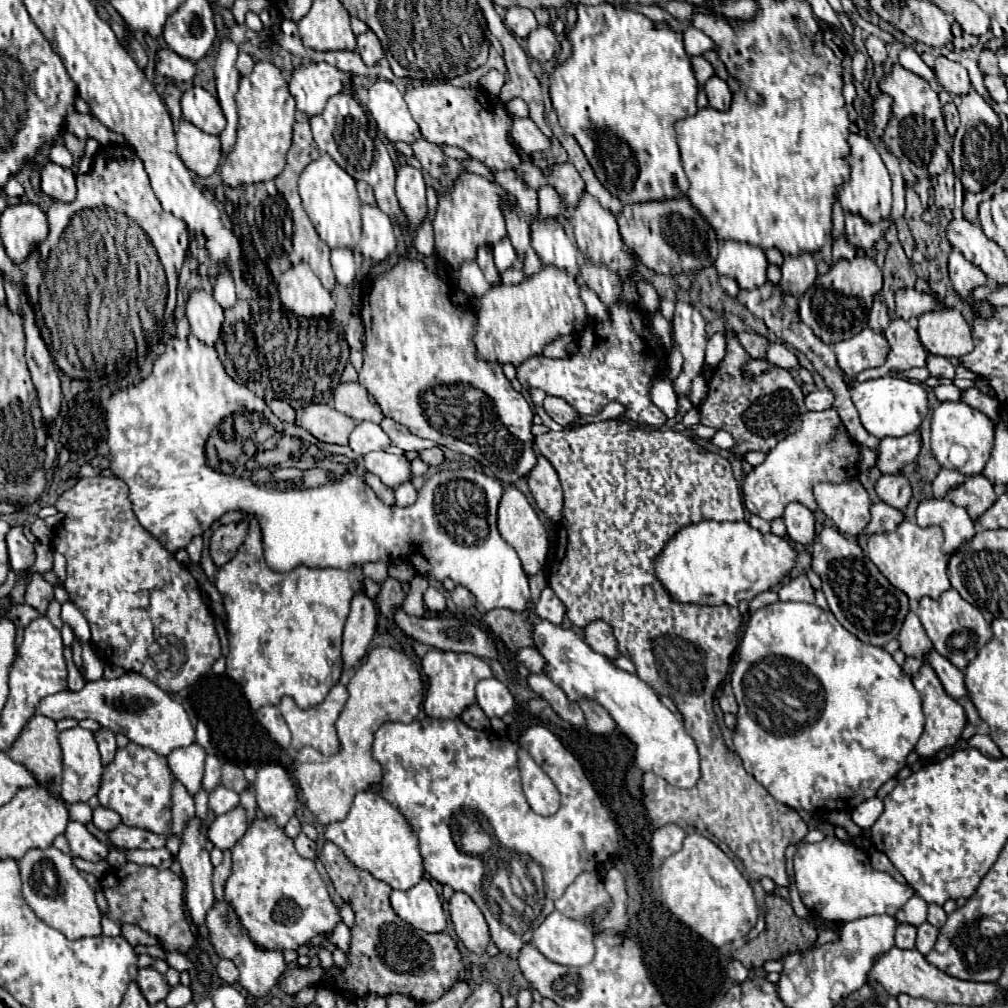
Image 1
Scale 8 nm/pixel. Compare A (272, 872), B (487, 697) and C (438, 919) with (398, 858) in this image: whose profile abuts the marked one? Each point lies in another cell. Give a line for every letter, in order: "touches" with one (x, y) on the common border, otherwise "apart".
A: apart
B: apart
C: touches (410, 887)

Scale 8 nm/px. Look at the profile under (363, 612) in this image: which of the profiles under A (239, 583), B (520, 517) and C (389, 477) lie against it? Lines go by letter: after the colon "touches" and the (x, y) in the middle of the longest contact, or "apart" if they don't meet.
A: touches (344, 627)
B: apart
C: apart

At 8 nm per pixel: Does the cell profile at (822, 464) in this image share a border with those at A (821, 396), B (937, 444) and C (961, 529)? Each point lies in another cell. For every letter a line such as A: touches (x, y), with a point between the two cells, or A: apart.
A: touches (819, 410)
B: apart
C: apart

